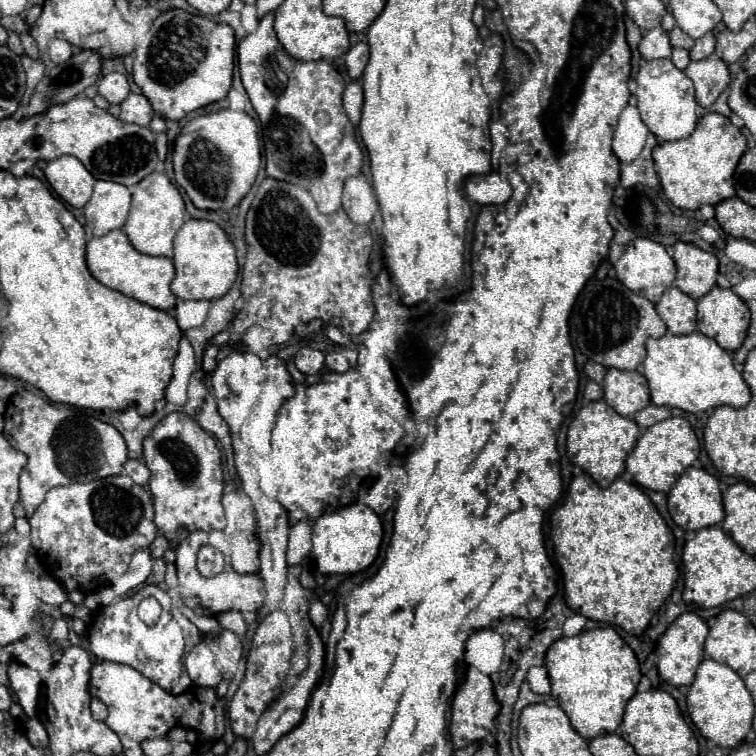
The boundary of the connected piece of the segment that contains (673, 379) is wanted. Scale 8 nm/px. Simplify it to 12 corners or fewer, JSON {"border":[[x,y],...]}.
{"border":[[701,332],[645,342],[655,406],[741,408],[749,386]]}

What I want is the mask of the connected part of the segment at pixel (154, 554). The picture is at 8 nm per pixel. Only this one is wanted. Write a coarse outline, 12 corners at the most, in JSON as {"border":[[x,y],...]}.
{"border":[[157,536],[151,546],[149,554],[153,560],[159,560],[169,550],[167,540]]}

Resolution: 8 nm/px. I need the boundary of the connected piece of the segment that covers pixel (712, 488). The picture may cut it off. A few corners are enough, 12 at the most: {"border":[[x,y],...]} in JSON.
{"border":[[687,468],[667,494],[673,522],[697,531],[721,524],[717,478]]}

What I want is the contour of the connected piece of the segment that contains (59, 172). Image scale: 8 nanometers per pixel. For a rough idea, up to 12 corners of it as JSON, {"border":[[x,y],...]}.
{"border":[[73,156],[45,166],[45,178],[67,204],[81,208],[93,176]]}

